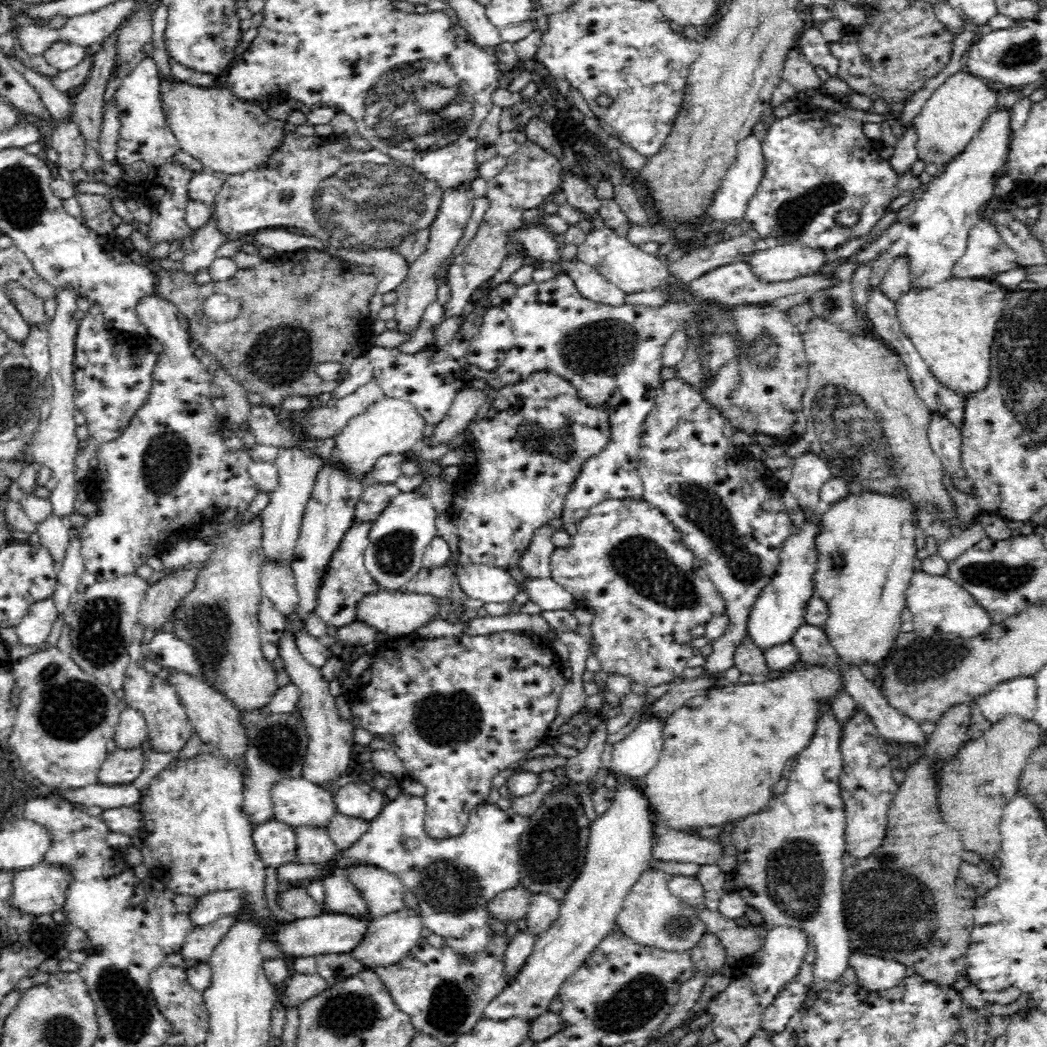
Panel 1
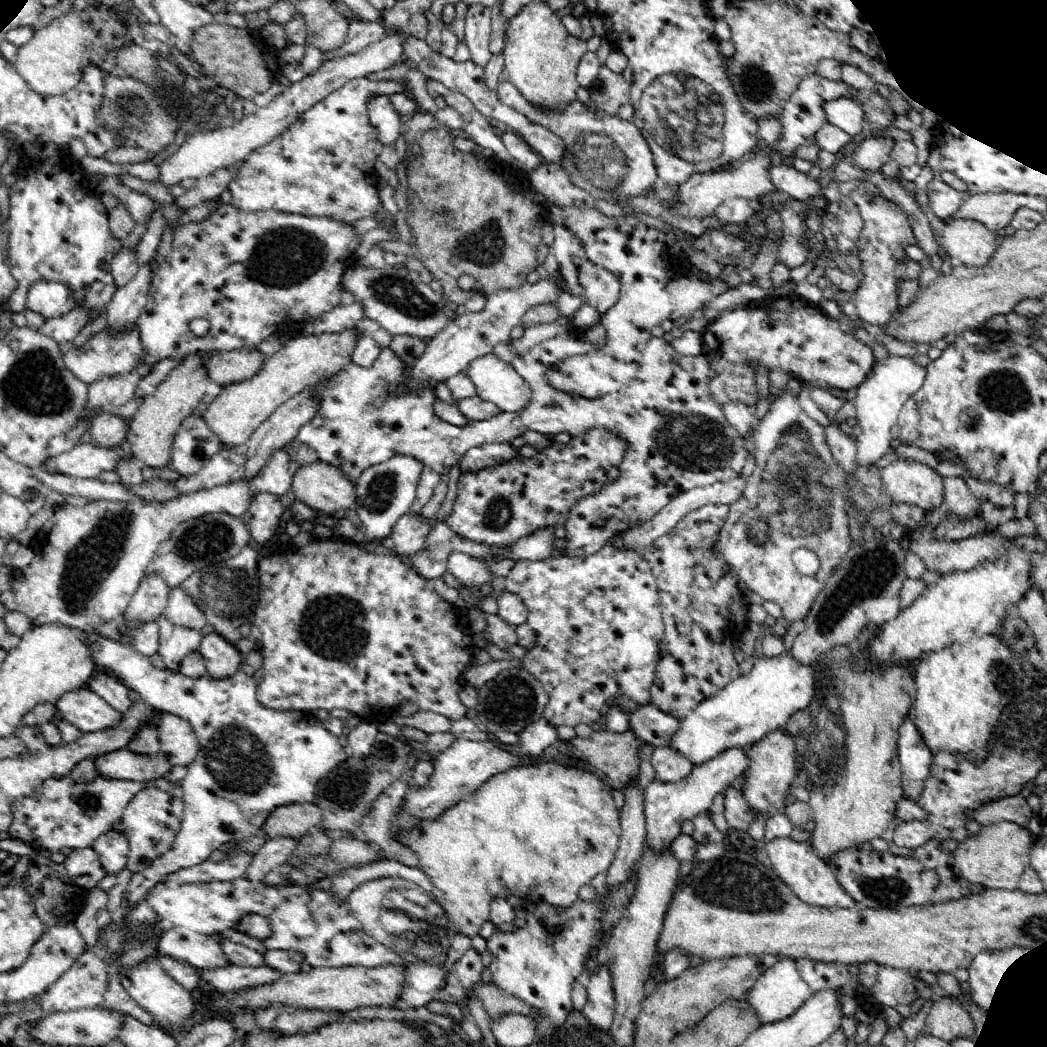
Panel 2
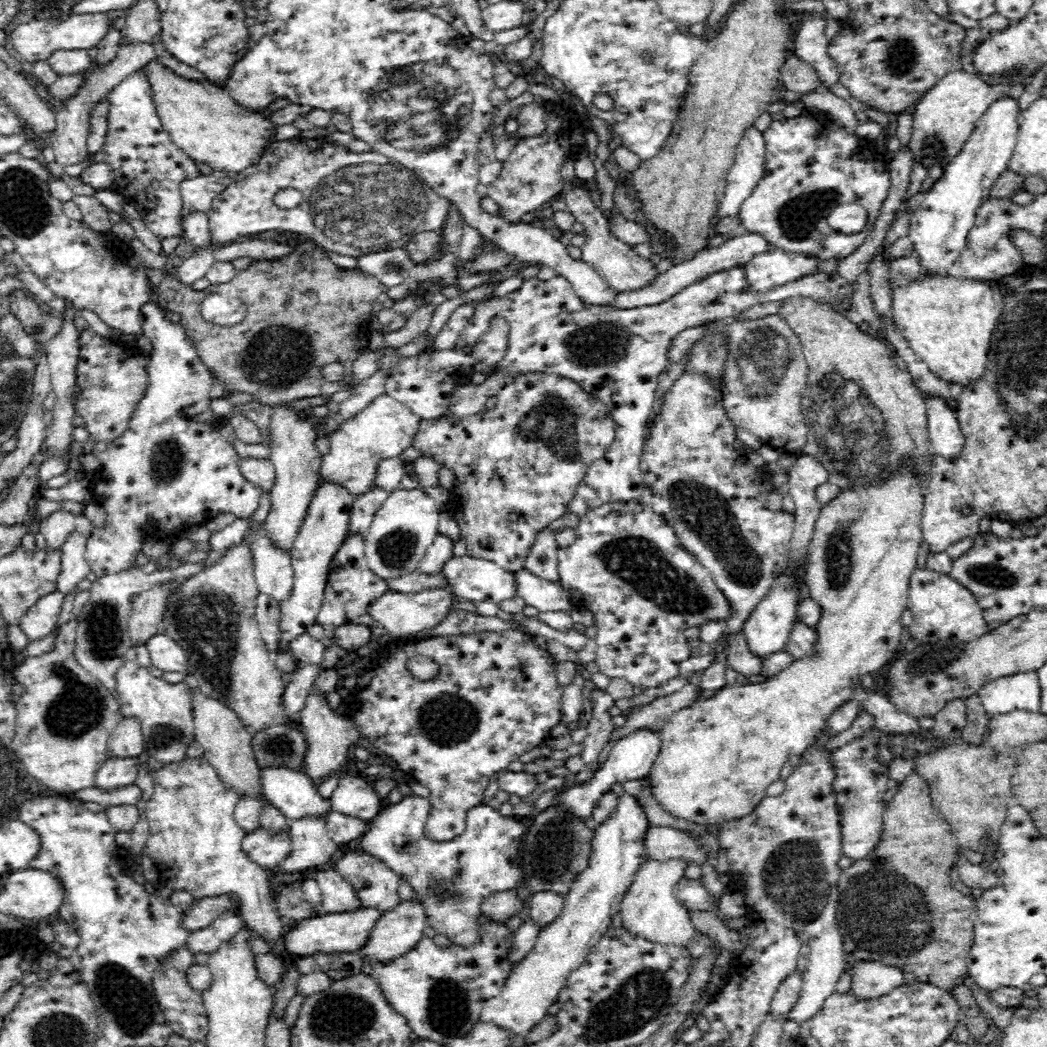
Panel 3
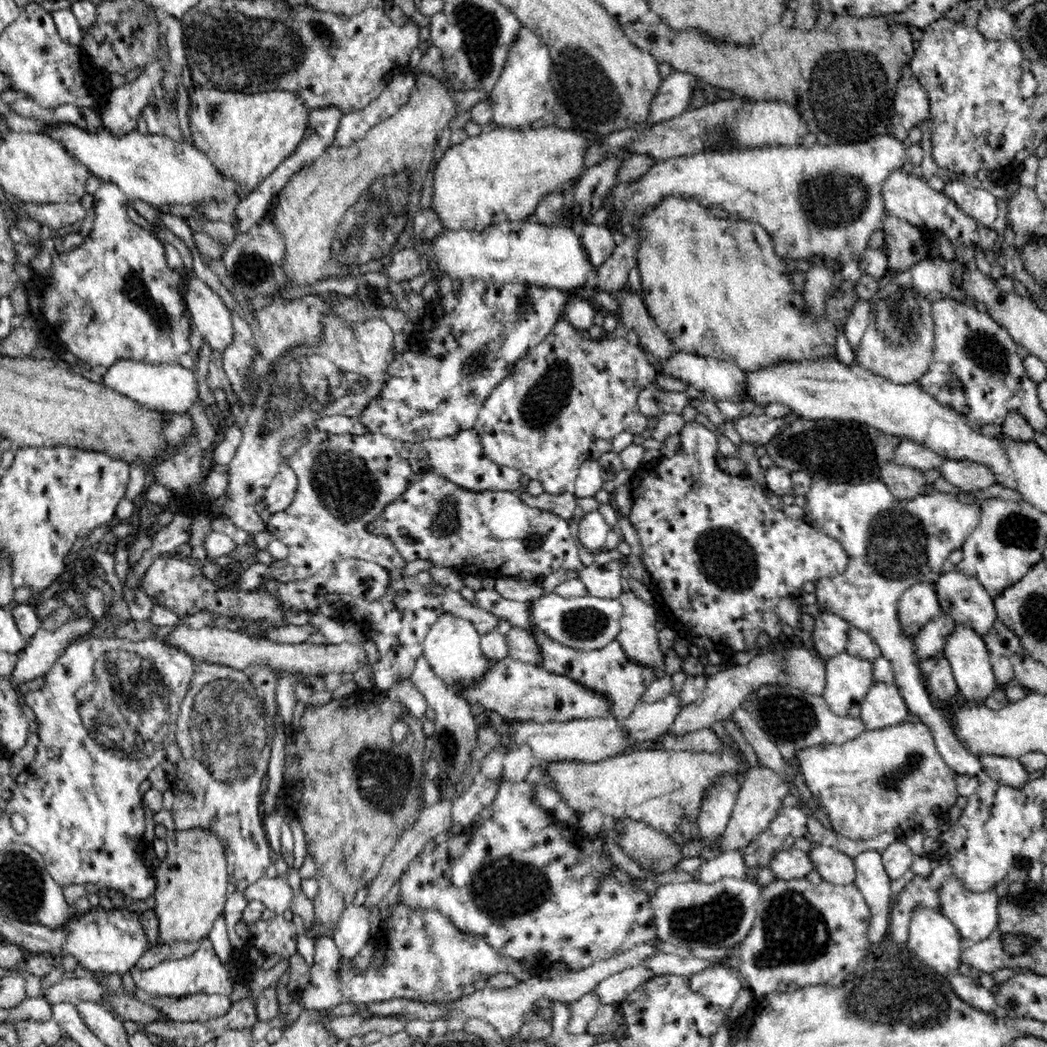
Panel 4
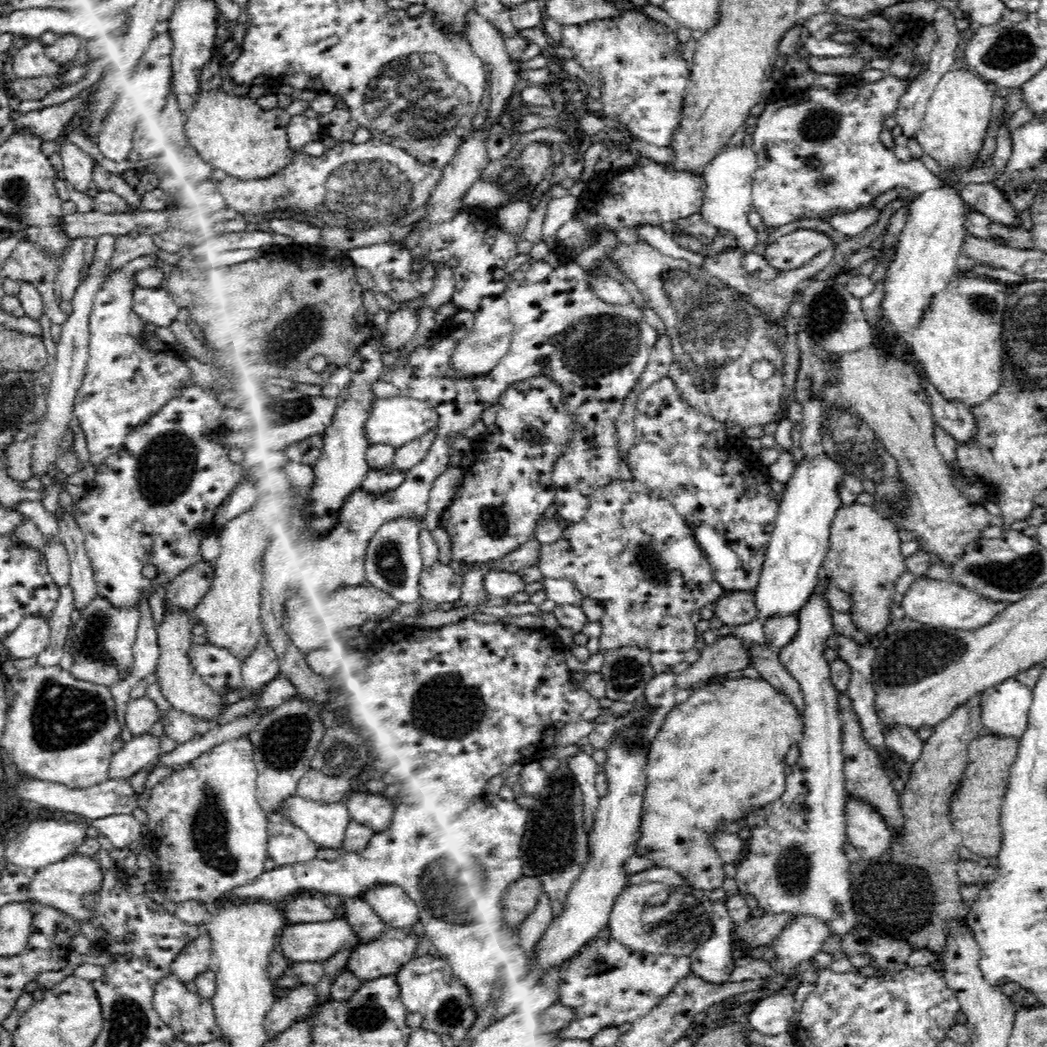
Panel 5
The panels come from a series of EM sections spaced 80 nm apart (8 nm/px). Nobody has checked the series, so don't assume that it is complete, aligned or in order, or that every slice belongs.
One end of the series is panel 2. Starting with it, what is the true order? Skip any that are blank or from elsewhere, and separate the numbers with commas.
2, 5, 4, 1, 3

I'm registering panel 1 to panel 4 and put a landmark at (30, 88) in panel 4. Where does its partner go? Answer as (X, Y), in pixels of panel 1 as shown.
(1034, 126)

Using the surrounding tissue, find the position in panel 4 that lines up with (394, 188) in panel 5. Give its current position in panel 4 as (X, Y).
(216, 704)

